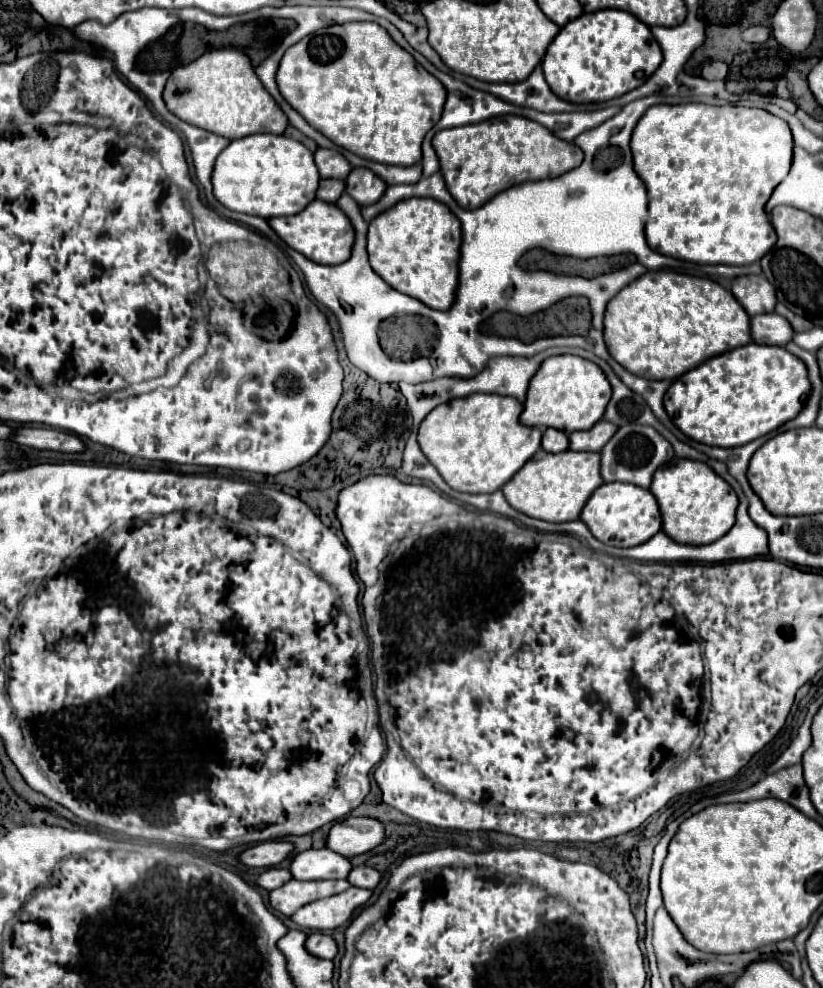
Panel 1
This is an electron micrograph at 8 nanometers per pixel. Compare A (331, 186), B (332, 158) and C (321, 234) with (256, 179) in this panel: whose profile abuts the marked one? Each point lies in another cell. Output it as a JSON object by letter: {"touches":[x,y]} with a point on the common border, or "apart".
{"A":{"touches":[316,188]},"B":{"touches":[316,165]},"C":{"touches":[292,214]}}

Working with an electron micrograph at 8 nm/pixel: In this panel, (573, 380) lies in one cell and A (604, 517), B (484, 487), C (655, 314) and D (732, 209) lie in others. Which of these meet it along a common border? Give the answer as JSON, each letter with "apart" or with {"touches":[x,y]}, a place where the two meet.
{"A":"apart","B":{"touches":[526,425]},"C":"apart","D":"apart"}

